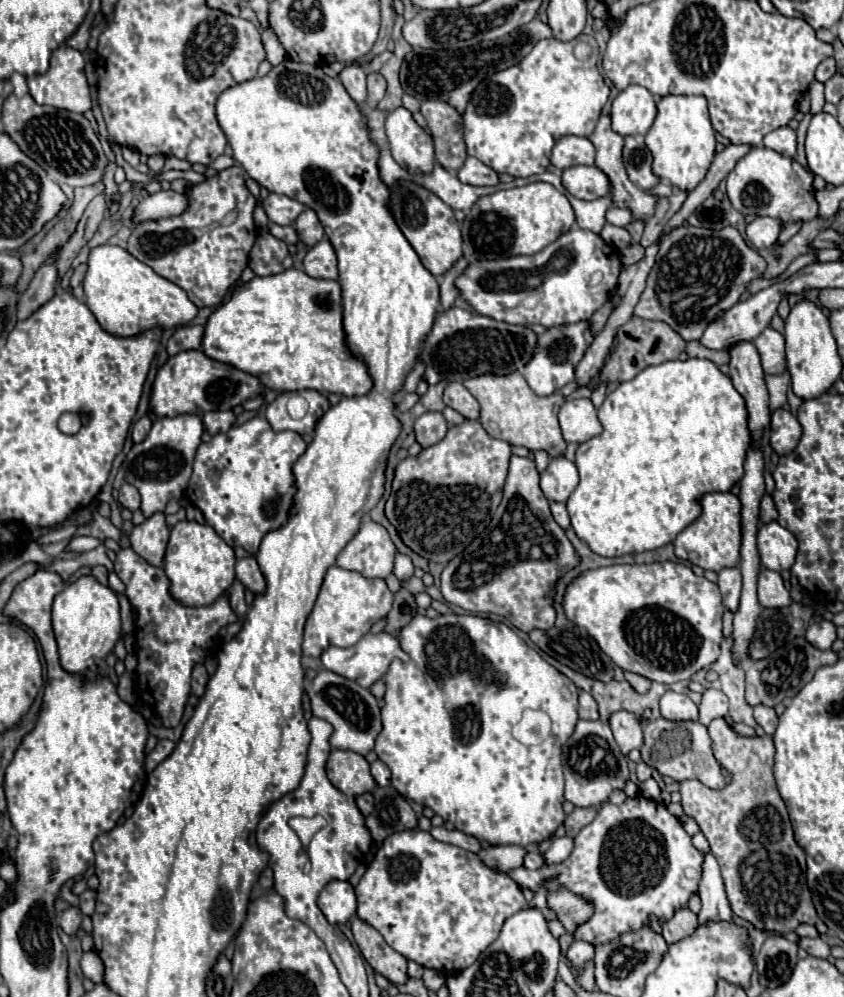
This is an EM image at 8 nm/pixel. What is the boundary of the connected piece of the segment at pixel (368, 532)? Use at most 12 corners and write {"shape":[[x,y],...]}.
{"shape":[[364,519],[336,565],[386,579],[396,547],[380,523]]}

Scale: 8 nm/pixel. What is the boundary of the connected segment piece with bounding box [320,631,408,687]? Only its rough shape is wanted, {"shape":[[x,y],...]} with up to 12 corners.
{"shape":[[366,633],[356,645],[322,651],[324,669],[372,687],[396,657],[394,633]]}

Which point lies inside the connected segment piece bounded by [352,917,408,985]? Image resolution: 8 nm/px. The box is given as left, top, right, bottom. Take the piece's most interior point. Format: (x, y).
(383, 959)

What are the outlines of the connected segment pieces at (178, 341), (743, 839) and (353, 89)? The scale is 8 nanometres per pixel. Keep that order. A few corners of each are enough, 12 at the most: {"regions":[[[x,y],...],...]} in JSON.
{"regions":[[[178,327],[166,343],[169,356],[200,349],[202,327]],[[710,721],[716,791],[682,781],[734,915],[786,935],[818,915],[766,737]],[[346,65],[340,81],[366,115],[366,73]]]}

